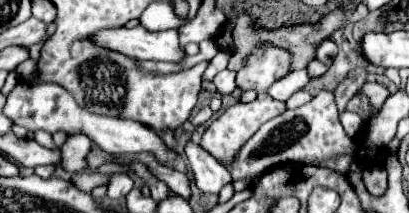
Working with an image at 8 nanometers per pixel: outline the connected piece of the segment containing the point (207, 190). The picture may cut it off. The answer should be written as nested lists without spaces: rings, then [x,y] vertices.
[[[185,146],[185,154],[193,168],[195,184],[203,194],[219,194],[219,190],[233,180],[231,174],[227,174],[227,170],[201,146]]]

